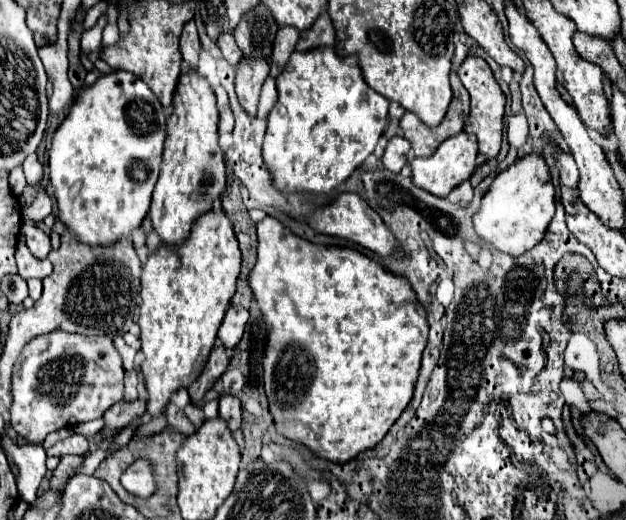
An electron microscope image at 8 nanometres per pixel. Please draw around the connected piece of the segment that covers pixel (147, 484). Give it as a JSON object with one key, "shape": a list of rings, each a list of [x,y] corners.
{"shape":[[[134,461],[122,475],[122,485],[128,493],[136,495],[136,497],[150,497],[156,489],[156,481],[154,481],[154,467],[146,461]]]}

